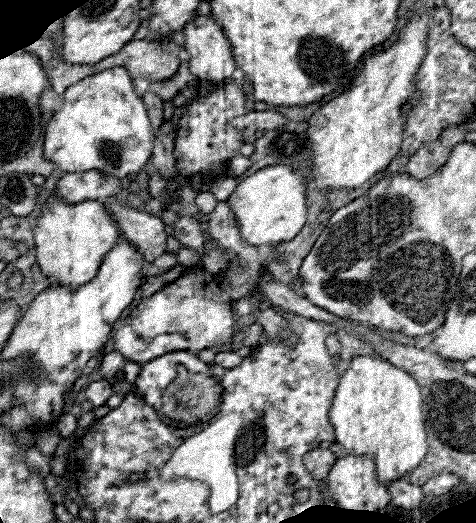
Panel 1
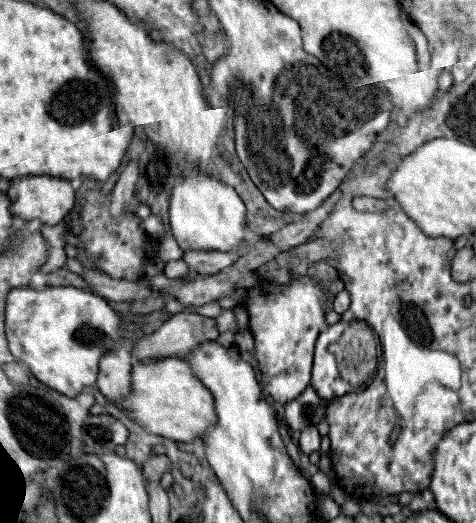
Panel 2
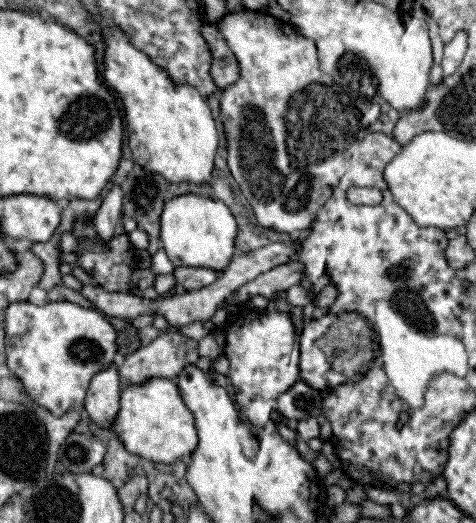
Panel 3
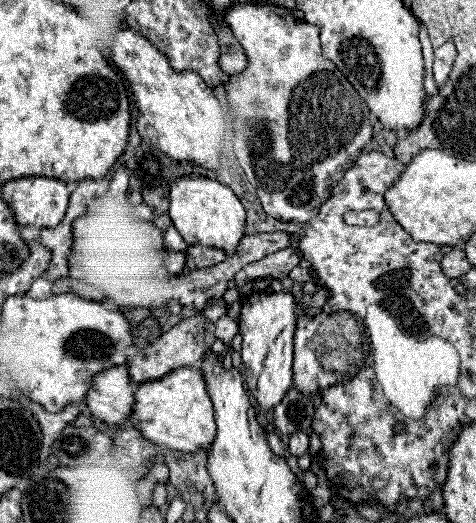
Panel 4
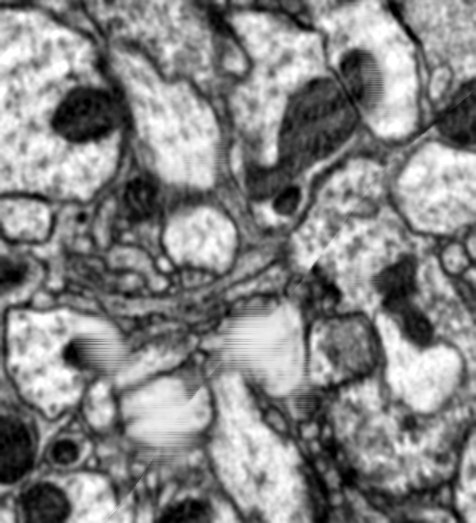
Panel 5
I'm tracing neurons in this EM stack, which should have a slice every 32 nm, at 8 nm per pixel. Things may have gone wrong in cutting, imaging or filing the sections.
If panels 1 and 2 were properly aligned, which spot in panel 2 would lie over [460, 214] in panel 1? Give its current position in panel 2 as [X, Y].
[264, 32]

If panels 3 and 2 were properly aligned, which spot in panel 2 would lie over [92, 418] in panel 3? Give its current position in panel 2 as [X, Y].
[108, 400]

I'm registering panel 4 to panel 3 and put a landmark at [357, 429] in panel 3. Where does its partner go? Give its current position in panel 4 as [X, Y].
[347, 442]

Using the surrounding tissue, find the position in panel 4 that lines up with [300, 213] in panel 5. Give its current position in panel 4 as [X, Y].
[314, 208]

